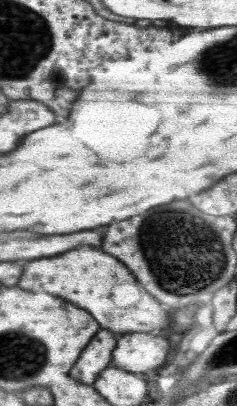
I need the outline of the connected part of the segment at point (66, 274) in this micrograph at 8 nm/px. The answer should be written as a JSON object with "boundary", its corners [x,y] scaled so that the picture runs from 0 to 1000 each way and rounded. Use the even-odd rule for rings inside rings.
{"boundary":[[[342,606],[316,616],[291,616],[283,626],[249,626],[232,635],[165,635],[165,640],[114,645],[72,704],[139,719],[165,719],[165,714],[190,714],[207,724],[241,719],[241,729],[392,773],[392,783],[426,798],[426,808],[451,808],[473,820],[494,818],[494,828],[544,823],[544,818],[633,820],[646,813],[705,820],[696,803],[717,793],[709,759],[671,749],[637,724],[620,724],[603,704],[578,700],[561,675],[494,635],[468,635],[418,611],[392,616],[376,606]],[[511,700],[536,700],[536,739],[502,729],[468,729],[468,714]]]}

